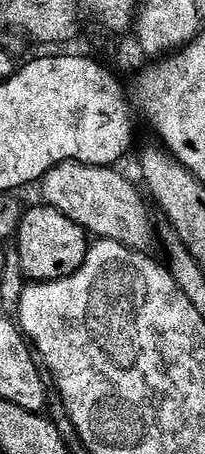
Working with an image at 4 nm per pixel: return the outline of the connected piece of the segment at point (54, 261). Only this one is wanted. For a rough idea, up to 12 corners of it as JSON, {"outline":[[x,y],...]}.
{"outline":[[45,203],[16,234],[30,283],[71,277],[88,234]]}

